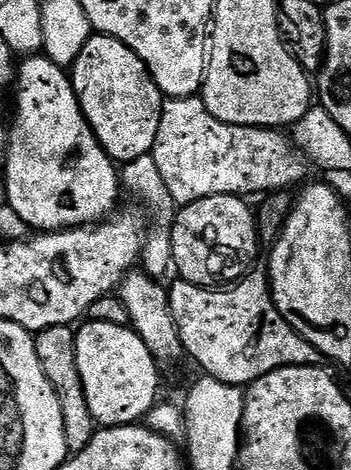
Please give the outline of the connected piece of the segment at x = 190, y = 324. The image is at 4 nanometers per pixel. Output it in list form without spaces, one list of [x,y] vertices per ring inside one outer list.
[[[249,271],[247,276],[231,286],[199,288],[196,284],[177,279],[176,285],[168,288],[170,310],[187,359],[192,359],[203,375],[212,376],[218,382],[247,386],[279,368],[319,368],[325,363],[324,355],[310,346],[306,338],[299,336],[282,314],[278,314],[272,301],[267,271],[256,271]]]

